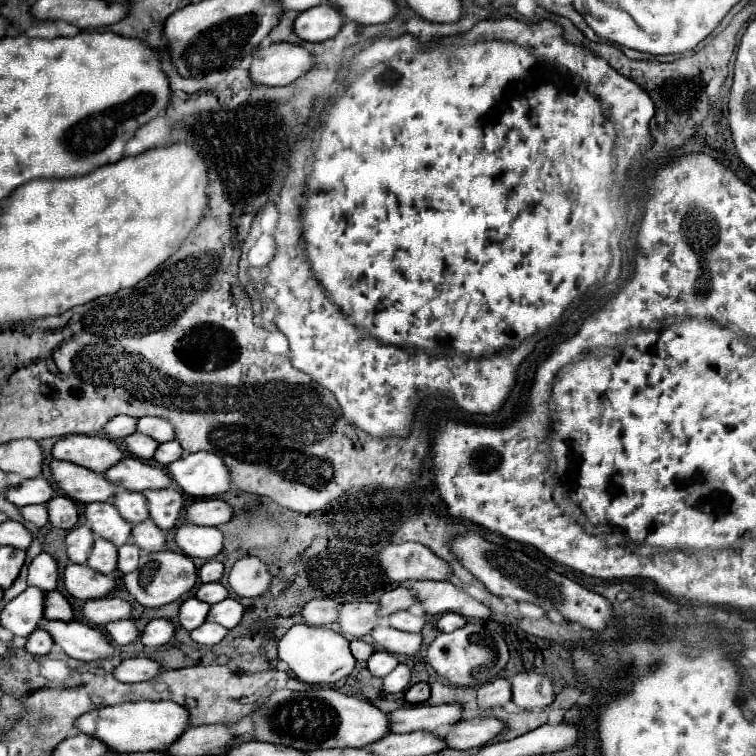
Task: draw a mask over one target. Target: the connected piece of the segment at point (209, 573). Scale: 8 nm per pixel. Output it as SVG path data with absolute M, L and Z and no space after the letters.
M208 561L208 563L204 563L202 567L200 567L200 571L198 571L198 575L200 575L200 581L202 583L210 583L210 581L220 581L220 577L222 577L222 573L224 573L224 565L220 563L220 561Z

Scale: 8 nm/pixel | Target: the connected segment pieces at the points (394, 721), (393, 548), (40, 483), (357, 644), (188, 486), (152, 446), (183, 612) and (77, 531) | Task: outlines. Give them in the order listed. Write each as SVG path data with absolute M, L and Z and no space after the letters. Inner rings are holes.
M412 705L388 713L390 733L412 733L412 731L434 731L442 725L454 725L462 717L458 705Z
M400 543L388 545L378 553L380 567L384 569L390 581L406 579L446 579L450 575L448 565L436 557L428 547L420 543Z
M34 477L34 479L24 479L18 485L10 485L6 489L6 499L10 503L14 503L16 507L22 505L34 505L34 503L48 503L54 497L52 485L42 479L42 477Z
M360 639L358 641L352 641L350 643L350 649L352 649L352 655L354 655L356 661L366 661L374 653L372 645L366 643L366 641L360 641Z
M198 451L168 465L172 479L190 497L212 497L230 489L230 475L218 455Z
M132 433L132 435L128 435L128 437L124 439L124 443L126 443L128 451L130 451L132 455L140 457L140 459L152 459L152 455L154 455L154 451L156 451L156 447L158 447L158 443L156 443L154 439L150 439L150 437L142 435L142 433Z
M186 599L180 605L180 613L178 613L178 621L186 631L192 631L194 627L200 627L206 621L206 615L210 611L210 605L202 603L200 599Z
M74 527L68 531L66 539L66 553L72 563L86 563L90 547L94 543L94 535L88 527Z

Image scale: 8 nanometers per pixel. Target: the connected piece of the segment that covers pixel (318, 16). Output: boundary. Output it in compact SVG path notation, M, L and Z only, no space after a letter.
M322 3L298 15L298 19L294 21L294 33L302 41L320 43L332 39L342 25L342 15L338 15L338 11L334 11L334 7L330 7L328 3Z

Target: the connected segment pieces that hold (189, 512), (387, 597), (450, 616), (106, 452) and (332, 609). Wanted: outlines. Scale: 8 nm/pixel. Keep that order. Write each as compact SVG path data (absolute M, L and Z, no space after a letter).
M202 499L186 507L186 519L192 525L222 525L234 515L232 507L222 499Z
M396 587L388 593L384 593L380 597L380 603L378 603L378 617L384 617L384 615L392 615L400 609L410 609L410 605L414 605L414 595L410 595L410 591L406 591L404 587Z
M444 613L440 617L440 621L438 621L438 629L444 631L444 633L456 631L456 629L460 629L464 625L466 625L466 619L462 615L458 615L458 613Z
M68 435L54 443L52 457L72 461L90 471L104 473L108 467L122 459L122 451L108 437L98 435Z
M312 599L302 607L302 617L308 625L328 625L338 621L338 603L332 599Z

